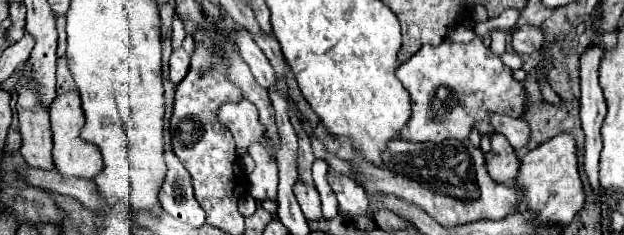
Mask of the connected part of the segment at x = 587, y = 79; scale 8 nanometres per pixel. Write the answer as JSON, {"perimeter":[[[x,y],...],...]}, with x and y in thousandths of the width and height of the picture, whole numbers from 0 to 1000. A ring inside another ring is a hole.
{"perimeter":[[[942,204],[929,247],[929,511],[939,570],[936,613],[936,723],[942,774],[952,809],[955,851],[962,843],[962,740],[958,740],[958,664],[965,647],[962,536],[971,502],[971,426],[958,357],[958,281],[965,255],[962,204]]]}

